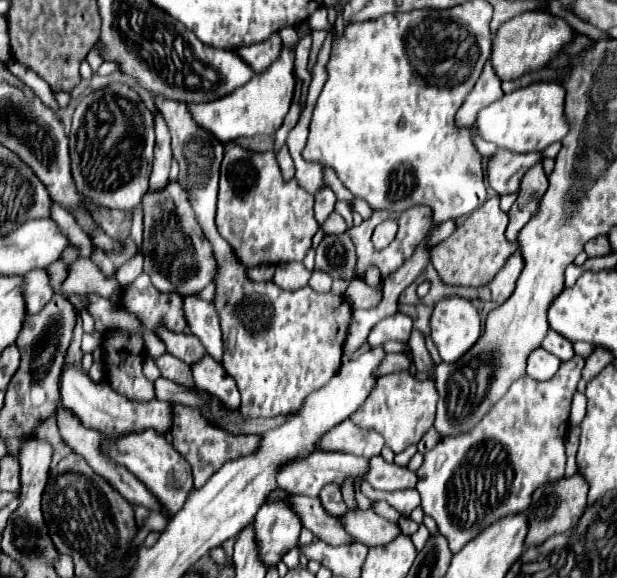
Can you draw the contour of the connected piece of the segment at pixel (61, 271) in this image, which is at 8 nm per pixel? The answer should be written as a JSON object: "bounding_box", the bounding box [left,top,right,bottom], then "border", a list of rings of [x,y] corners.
{"bounding_box":[47,261,69,295],"border":[[[59,261],[59,263],[53,263],[53,267],[49,267],[47,271],[51,271],[51,287],[55,289],[57,295],[61,295],[61,285],[69,275],[69,265]]]}

